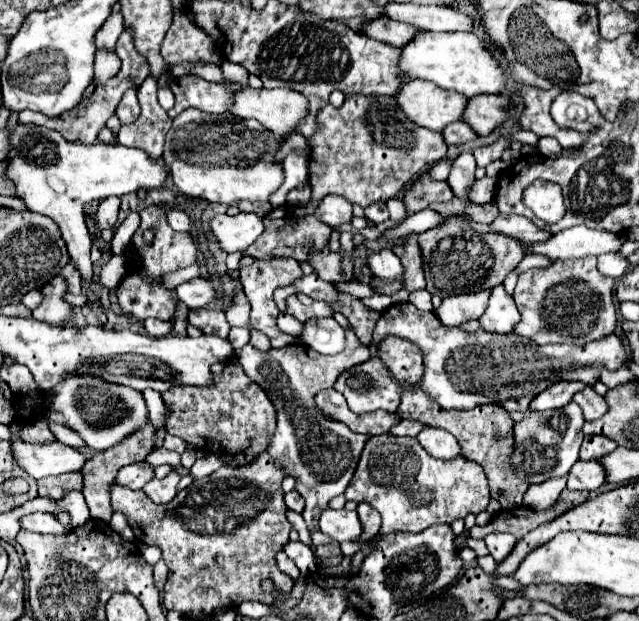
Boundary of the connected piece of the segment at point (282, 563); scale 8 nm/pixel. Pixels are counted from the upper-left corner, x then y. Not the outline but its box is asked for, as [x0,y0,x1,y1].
[276,553,298,579]

